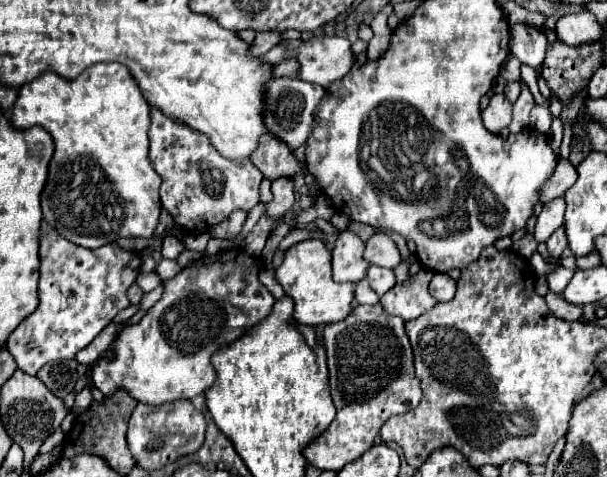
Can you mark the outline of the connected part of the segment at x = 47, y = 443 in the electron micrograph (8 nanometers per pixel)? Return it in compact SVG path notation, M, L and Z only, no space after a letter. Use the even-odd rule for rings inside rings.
M58 427L43 443L39 449L39 453L47 453L51 451L56 446L60 445L65 439L65 435L62 432L62 429Z

